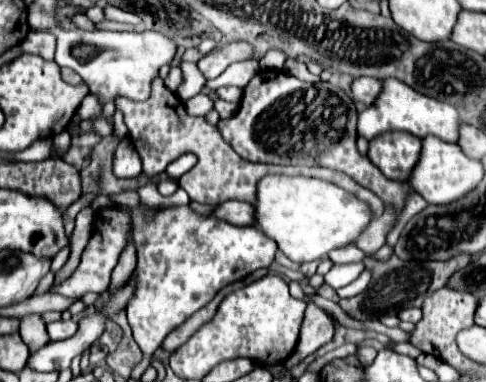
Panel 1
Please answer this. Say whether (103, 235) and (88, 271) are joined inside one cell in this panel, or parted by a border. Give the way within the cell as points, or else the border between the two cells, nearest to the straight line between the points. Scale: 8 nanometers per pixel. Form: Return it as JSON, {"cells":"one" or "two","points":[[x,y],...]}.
{"cells":"one","points":[[108,255]]}

